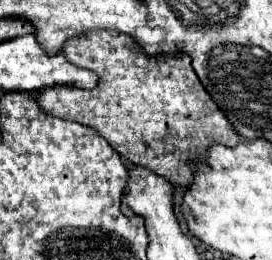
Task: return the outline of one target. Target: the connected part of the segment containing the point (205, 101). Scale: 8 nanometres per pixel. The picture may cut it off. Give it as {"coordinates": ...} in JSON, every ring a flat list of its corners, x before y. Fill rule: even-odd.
{"coordinates":[[89,30,75,38,65,40,61,52,71,62,71,54,75,60,75,66,93,70,99,76,99,84,93,90,79,90,71,86,53,86,43,88,35,94,35,102,41,104,39,108,51,116,73,120,79,124,85,124,93,128,99,136,103,136,113,150,117,150,119,156,123,156,127,162,135,166,143,166,159,176,163,176,169,182,175,182,183,188,187,188,193,180,195,166,189,164,195,158,205,160,207,148,211,144,227,144,235,146,241,142,241,138,233,132,233,126,225,120,217,104,211,100,211,96,201,86,193,66,191,58,185,54,161,54,161,56,149,56,133,38,129,38,123,32,117,30]]}

